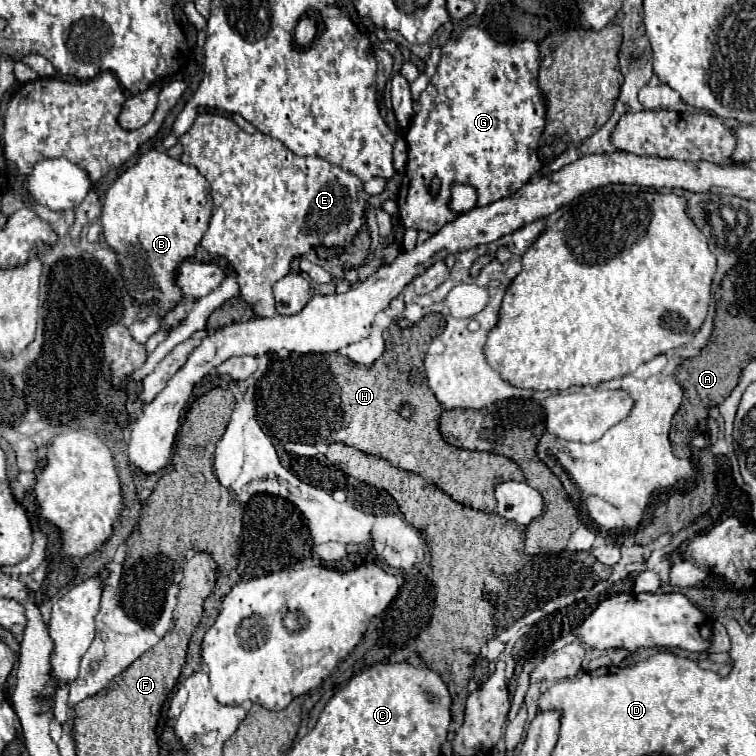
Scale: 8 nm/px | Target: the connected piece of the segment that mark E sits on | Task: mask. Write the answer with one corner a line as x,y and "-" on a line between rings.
212,112
200,114
192,128
178,140
184,146
180,160
184,164
196,166
198,172
210,182
212,216
200,246
210,254
224,256
232,264
236,282
240,286
240,298
258,318
270,318
276,314
272,288
288,274
292,258
304,256
318,246
346,248
346,244
354,240
354,232
358,232
358,228
364,224
364,206
368,200
364,184
352,172
342,170
336,164
322,160
320,156
296,156
284,148
280,140
274,140
262,132
248,134
240,130
232,118

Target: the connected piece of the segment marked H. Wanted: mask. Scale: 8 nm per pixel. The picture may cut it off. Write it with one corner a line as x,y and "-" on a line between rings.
430,314
430,316
422,318
418,324
414,324
412,328
406,328
406,330
402,330
402,328
398,328
398,326
388,328
388,332
386,332
386,350
384,350
384,354
382,354
372,366
358,366
358,364
354,364
352,360
348,360
346,356
340,356
338,352
306,354
306,356
296,356
296,354
294,354
294,356
290,356
290,358
286,358
286,360
272,360
268,372
266,372
264,378
260,380
260,398
262,398
262,402
264,402
264,406
258,406
258,412
256,412
258,422
260,422
260,428
262,426
264,434
268,432
268,435
266,434
268,438
270,438
269,436
274,436
276,440
280,440
284,445
287,443
287,447
299,449
300,456
317,456
317,449
310,444
318,444
318,442
322,442
322,444
342,442
342,444
346,444
346,446
354,446
354,448
358,448
358,450
362,450
362,452
366,452
366,454
372,454
372,456
378,456
378,458
388,460
388,462
390,462
392,466
396,466
396,468
402,468
402,470
416,472
416,474
424,476
426,480
430,480
432,484
436,484
442,492
446,492
450,498
454,498
456,502
460,502
460,504
464,504
464,506
470,506
470,508
482,510
482,512
496,512
496,500
494,500
494,486
496,486
496,482
498,482
498,480
500,480
500,482
508,482
508,480
524,482
526,478
524,478
524,472
520,470
520,466
518,466
516,462
512,462
510,458
506,458
506,456
484,454
484,452
470,452
470,450
462,450
462,448
456,448
456,446
452,446
452,444
446,444
446,442
442,440
442,436
440,436
440,432
438,432
438,420
440,420
440,414
442,414
442,406
438,404
434,392
430,392
430,386
426,384
426,372
424,372
424,364
422,364
424,354
426,354
426,348
430,346
430,342
426,344
426,338
432,340
432,338
436,338
442,330
444,330
444,316
442,316
442,314

